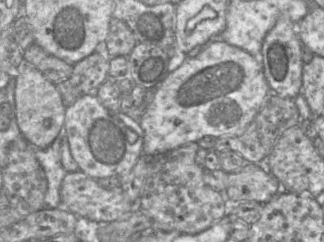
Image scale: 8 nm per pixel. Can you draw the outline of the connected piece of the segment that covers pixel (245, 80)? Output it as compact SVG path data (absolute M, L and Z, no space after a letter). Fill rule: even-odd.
M218 37L209 42L207 45L203 46L203 49L197 56L191 58L187 57L178 69L169 72L164 80L161 83L155 85L155 87L158 87L158 89L154 95L154 98L151 104L148 106L147 110L145 111L144 115L142 116L141 122L139 122L139 125L144 131L144 143L142 153L147 157L165 154L189 143L197 143L205 136L220 138L224 136L239 136L243 134L246 128L249 126L249 124L252 122L252 120L261 109L268 94L272 92L270 91L270 87L264 76L262 68L262 54L261 61L258 61L255 57L253 57L246 51L236 46L227 44L226 42L221 41Z

